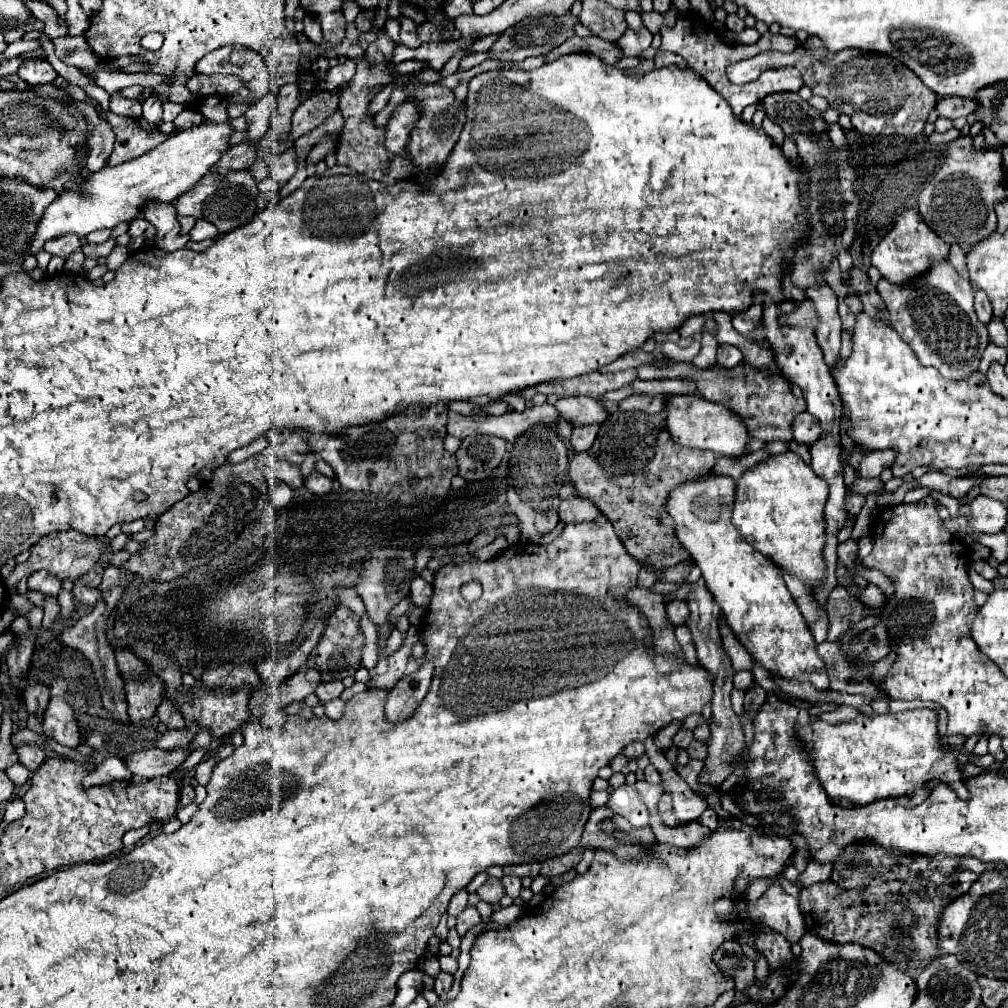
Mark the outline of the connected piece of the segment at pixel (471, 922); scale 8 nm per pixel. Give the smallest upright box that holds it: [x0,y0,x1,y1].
[457,906,481,938]

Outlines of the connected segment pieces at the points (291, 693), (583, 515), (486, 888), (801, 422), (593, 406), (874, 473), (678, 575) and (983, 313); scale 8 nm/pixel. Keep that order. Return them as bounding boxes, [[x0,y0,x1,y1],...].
[[279,666,321,704],[559,498,601,524],[477,878,505,904],[793,412,823,446],[555,396,607,424],[857,450,895,478],[663,564,689,582],[975,290,993,324]]

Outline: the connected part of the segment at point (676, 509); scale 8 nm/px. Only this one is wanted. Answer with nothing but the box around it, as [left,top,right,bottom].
[667,476,829,690]

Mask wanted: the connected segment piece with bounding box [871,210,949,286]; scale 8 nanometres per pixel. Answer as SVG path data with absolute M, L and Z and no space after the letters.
M907 210L905 214L899 216L893 230L873 250L871 262L885 280L901 286L907 284L909 280L923 276L923 272L929 272L933 264L947 260L947 256L949 256L949 244L945 244L939 236L935 236L935 232L931 232L931 228L923 224L923 218L915 210Z

